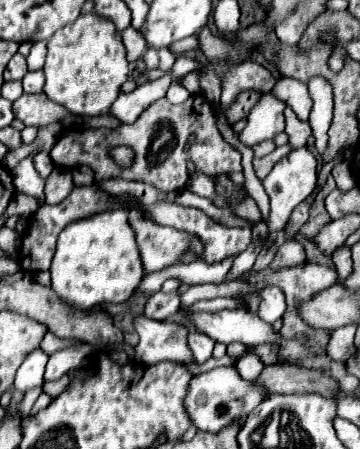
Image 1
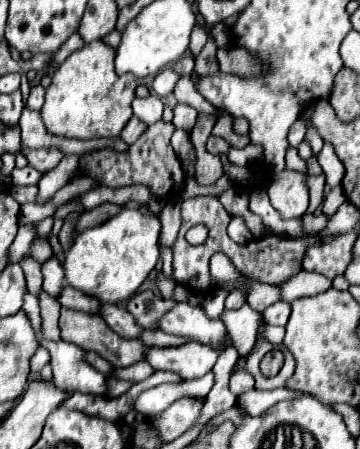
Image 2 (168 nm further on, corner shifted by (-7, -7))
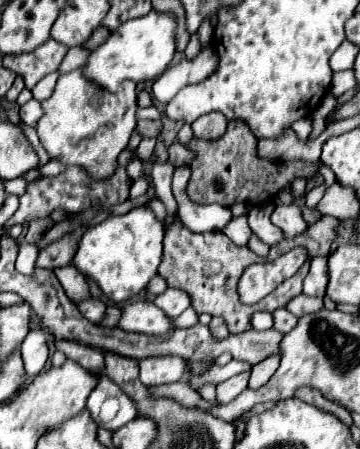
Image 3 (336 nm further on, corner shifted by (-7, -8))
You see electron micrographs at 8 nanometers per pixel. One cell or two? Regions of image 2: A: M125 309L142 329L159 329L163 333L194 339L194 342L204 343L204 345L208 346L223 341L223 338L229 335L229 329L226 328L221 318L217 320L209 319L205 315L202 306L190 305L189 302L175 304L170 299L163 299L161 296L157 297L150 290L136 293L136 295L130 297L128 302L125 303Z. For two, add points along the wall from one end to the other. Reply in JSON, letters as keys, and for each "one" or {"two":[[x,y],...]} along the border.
{"A":{"two":[[176,304],[171,306],[155,322],[156,328]]}}

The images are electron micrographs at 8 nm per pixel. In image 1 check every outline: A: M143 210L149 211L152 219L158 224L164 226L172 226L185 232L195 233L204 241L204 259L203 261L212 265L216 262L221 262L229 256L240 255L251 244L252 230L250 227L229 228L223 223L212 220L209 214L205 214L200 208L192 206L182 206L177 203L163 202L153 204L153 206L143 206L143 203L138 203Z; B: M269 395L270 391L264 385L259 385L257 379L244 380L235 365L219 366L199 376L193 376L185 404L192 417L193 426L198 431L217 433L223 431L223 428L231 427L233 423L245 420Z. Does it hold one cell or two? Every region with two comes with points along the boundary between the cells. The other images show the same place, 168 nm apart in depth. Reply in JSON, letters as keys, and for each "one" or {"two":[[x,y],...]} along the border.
{"A":"one","B":"one"}

